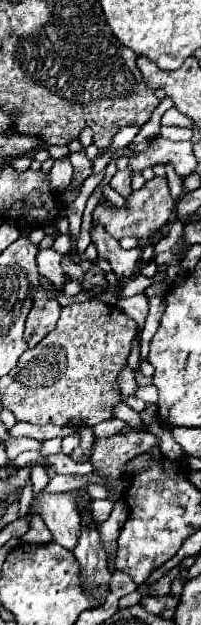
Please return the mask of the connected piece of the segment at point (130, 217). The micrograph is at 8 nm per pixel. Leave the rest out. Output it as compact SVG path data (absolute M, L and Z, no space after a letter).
M155 177L151 181L147 181L143 185L143 189L133 191L133 195L127 199L127 209L109 209L109 207L97 207L93 211L93 219L97 219L97 223L105 223L105 229L115 237L137 237L137 239L147 239L153 231L161 229L167 219L173 213L173 197L169 195L169 187L167 187L167 179Z

